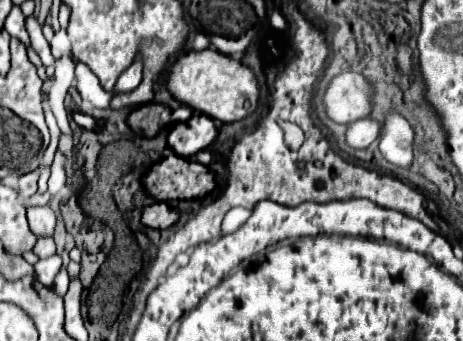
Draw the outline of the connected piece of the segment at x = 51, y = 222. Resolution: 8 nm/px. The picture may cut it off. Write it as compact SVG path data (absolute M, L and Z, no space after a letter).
M28 206L28 224L36 236L46 236L54 232L56 212L50 206Z

